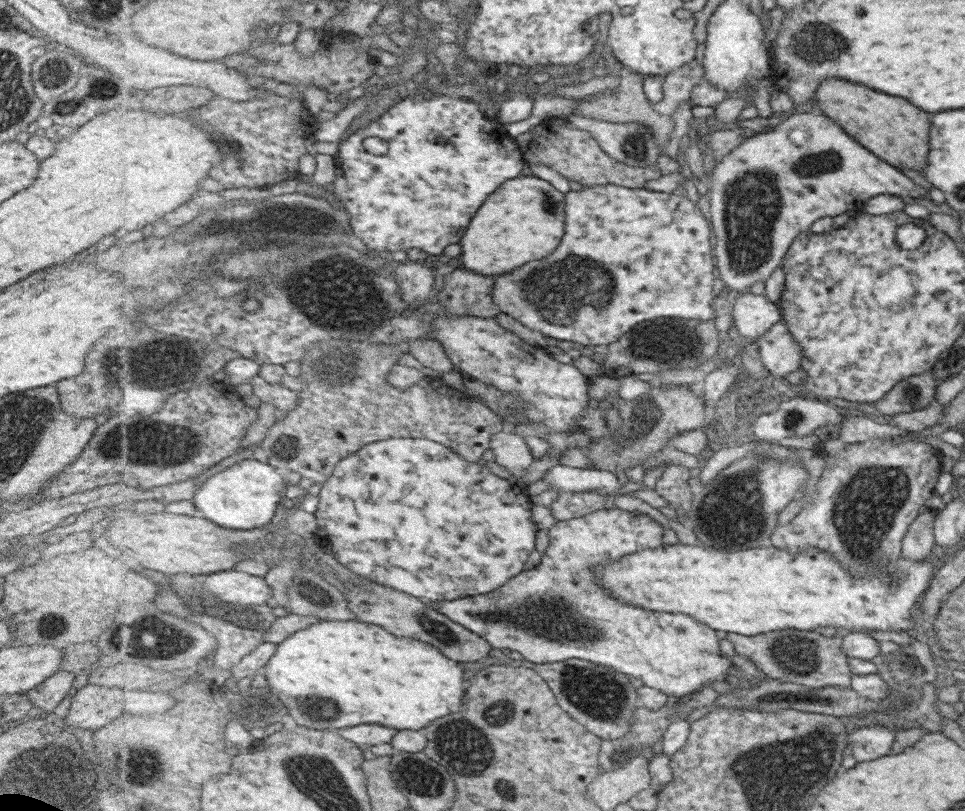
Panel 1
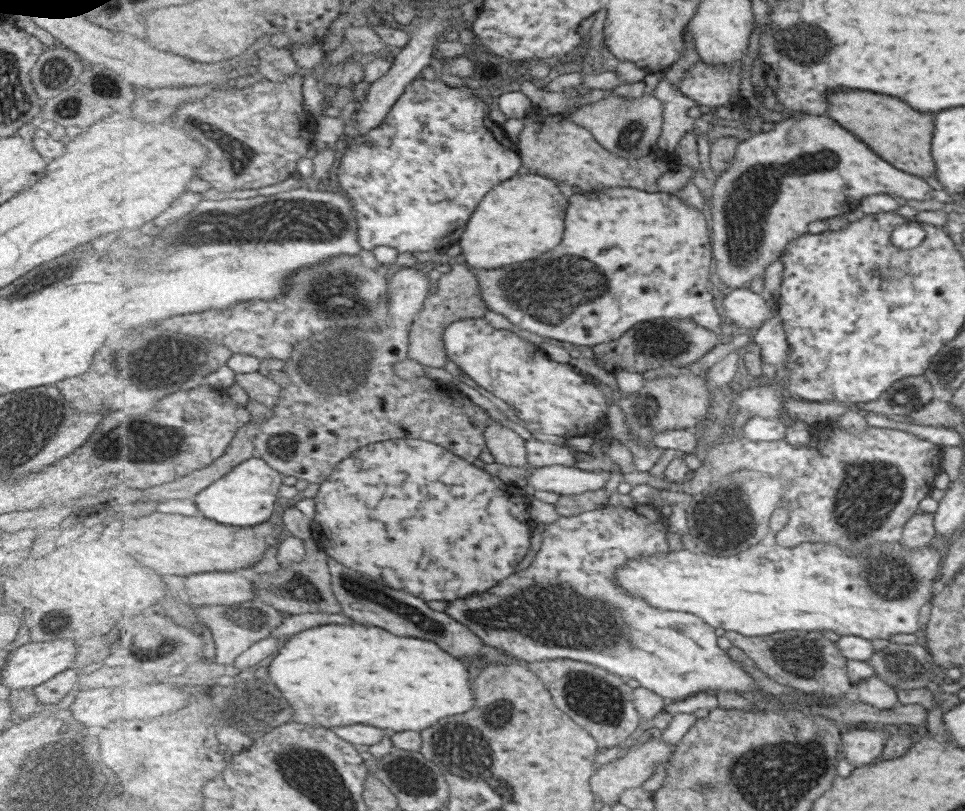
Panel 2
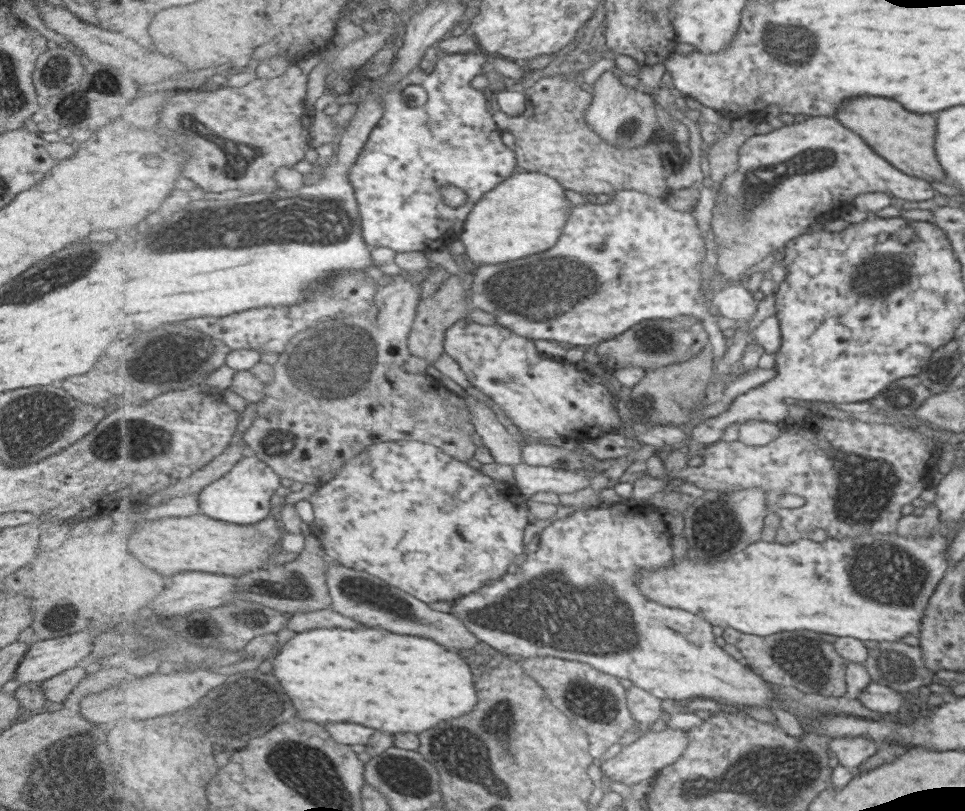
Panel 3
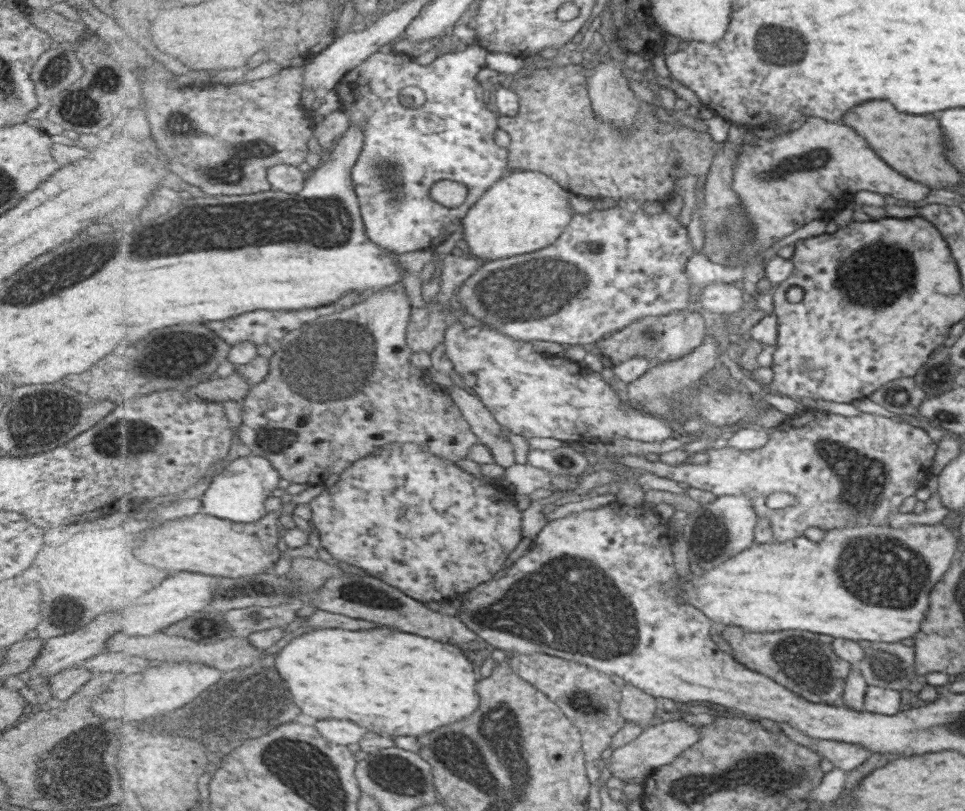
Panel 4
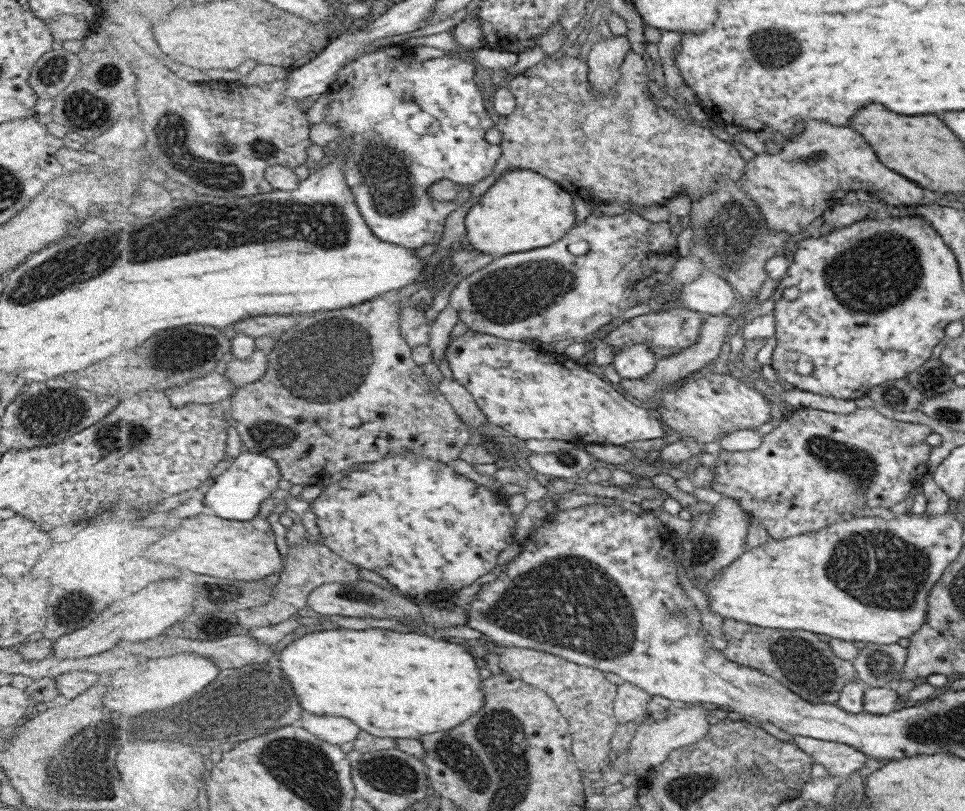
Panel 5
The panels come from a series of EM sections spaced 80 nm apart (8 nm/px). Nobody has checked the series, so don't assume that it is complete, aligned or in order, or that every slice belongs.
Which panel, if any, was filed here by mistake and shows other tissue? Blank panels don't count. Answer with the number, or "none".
none

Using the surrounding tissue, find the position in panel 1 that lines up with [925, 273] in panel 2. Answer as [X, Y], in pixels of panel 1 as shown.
[925, 273]

